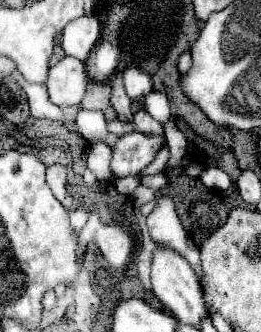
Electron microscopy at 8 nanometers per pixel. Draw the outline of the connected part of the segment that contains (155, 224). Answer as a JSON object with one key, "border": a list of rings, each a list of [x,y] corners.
{"border":[[[169,197],[159,199],[155,211],[147,217],[147,227],[149,227],[149,235],[151,235],[153,243],[167,247],[167,249],[173,249],[181,257],[185,257],[185,261],[193,267],[197,281],[203,285],[203,281],[201,281],[203,269],[201,269],[201,263],[199,263],[199,249],[187,237],[181,221],[175,213],[173,201]]]}

